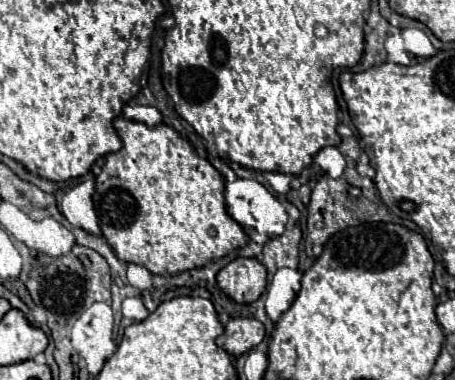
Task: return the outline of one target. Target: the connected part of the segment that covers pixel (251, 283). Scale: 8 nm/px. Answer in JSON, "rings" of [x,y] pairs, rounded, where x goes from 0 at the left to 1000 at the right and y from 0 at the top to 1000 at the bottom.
{"rings":[[[521,676],[477,718],[477,745],[521,797],[556,797],[587,755],[587,708],[565,682]]]}

